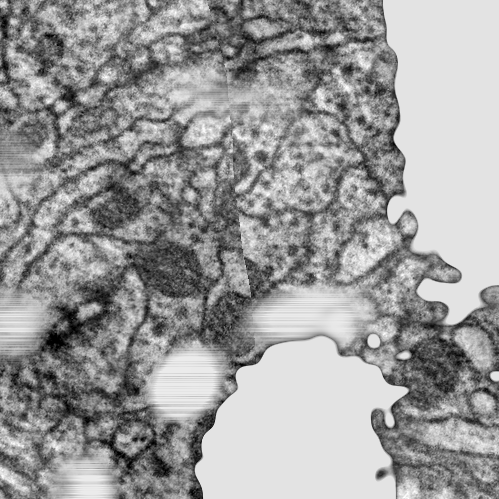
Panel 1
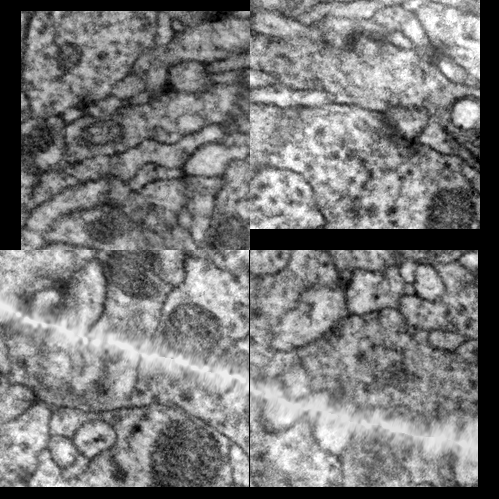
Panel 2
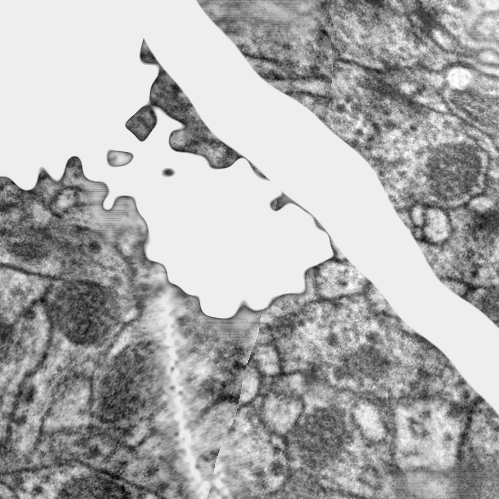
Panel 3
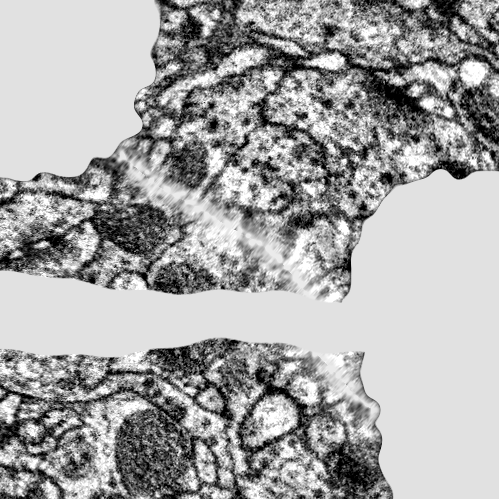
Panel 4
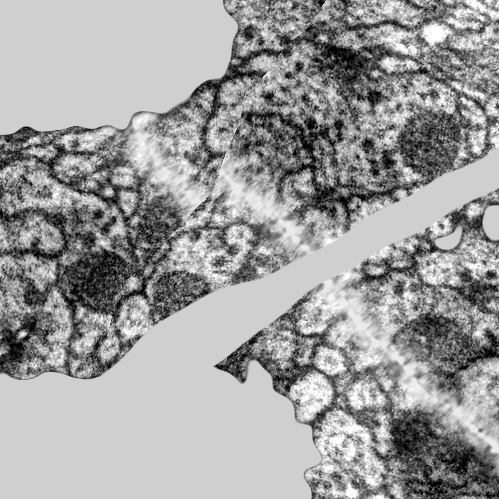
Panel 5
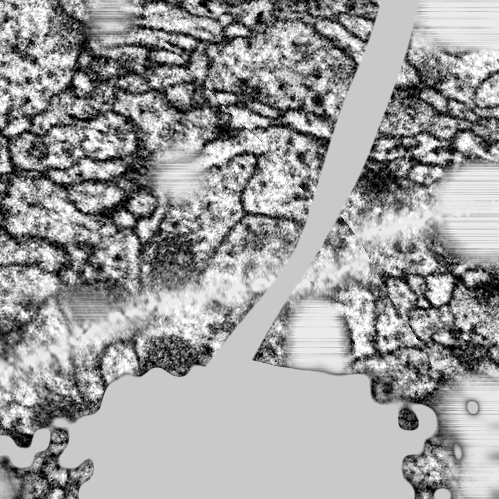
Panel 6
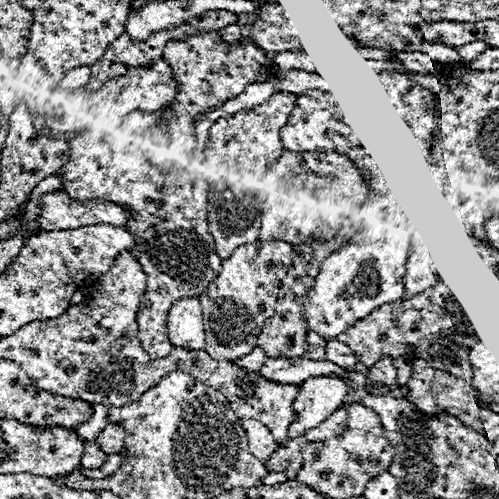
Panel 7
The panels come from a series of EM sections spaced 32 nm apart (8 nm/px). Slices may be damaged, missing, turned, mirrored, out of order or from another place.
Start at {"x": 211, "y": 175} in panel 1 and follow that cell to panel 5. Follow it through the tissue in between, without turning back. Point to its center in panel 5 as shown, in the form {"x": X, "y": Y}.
{"x": 122, "y": 175}

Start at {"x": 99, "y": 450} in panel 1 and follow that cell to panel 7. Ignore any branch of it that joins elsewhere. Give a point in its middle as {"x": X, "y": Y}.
{"x": 93, "y": 458}

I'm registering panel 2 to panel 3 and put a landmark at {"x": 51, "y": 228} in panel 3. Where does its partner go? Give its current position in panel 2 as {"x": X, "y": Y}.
{"x": 127, "y": 205}

